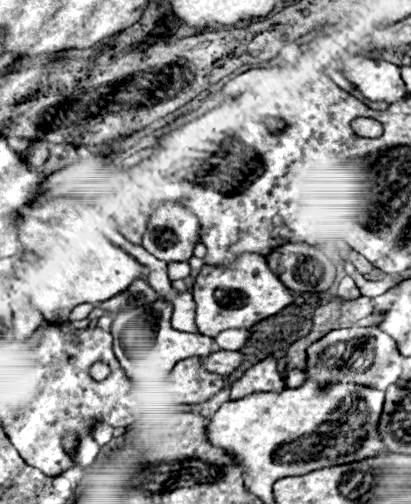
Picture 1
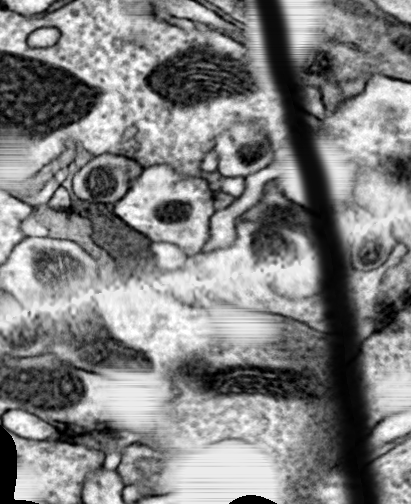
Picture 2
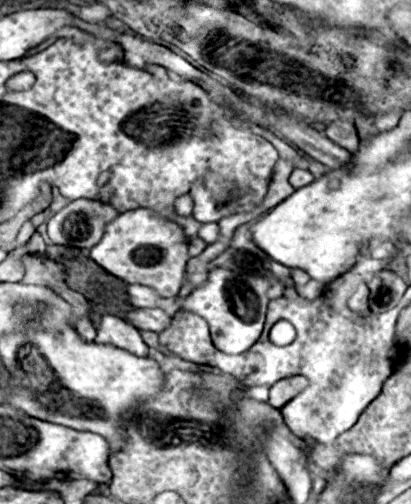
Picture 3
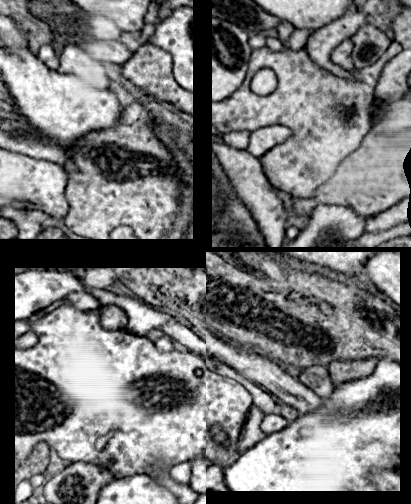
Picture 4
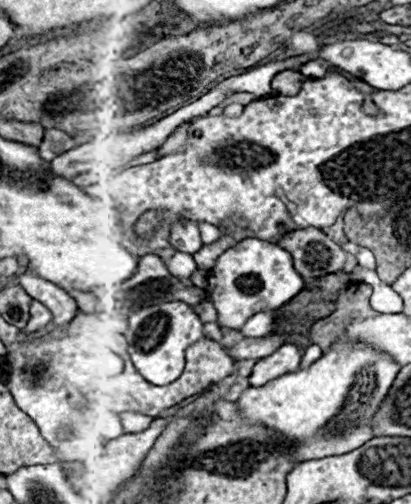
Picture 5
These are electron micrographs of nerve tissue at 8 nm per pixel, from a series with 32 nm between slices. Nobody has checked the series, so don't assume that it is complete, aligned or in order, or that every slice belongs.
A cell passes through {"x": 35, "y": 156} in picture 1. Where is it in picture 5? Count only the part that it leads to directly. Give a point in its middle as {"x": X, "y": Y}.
{"x": 26, "y": 132}

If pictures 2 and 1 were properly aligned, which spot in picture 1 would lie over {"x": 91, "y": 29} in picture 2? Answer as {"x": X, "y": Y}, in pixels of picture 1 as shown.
{"x": 321, "y": 117}

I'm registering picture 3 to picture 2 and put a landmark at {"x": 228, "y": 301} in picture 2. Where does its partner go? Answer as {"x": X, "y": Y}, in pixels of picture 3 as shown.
{"x": 178, "y": 355}

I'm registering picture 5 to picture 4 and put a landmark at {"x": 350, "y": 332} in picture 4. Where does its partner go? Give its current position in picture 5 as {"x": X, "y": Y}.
{"x": 23, "y": 95}

